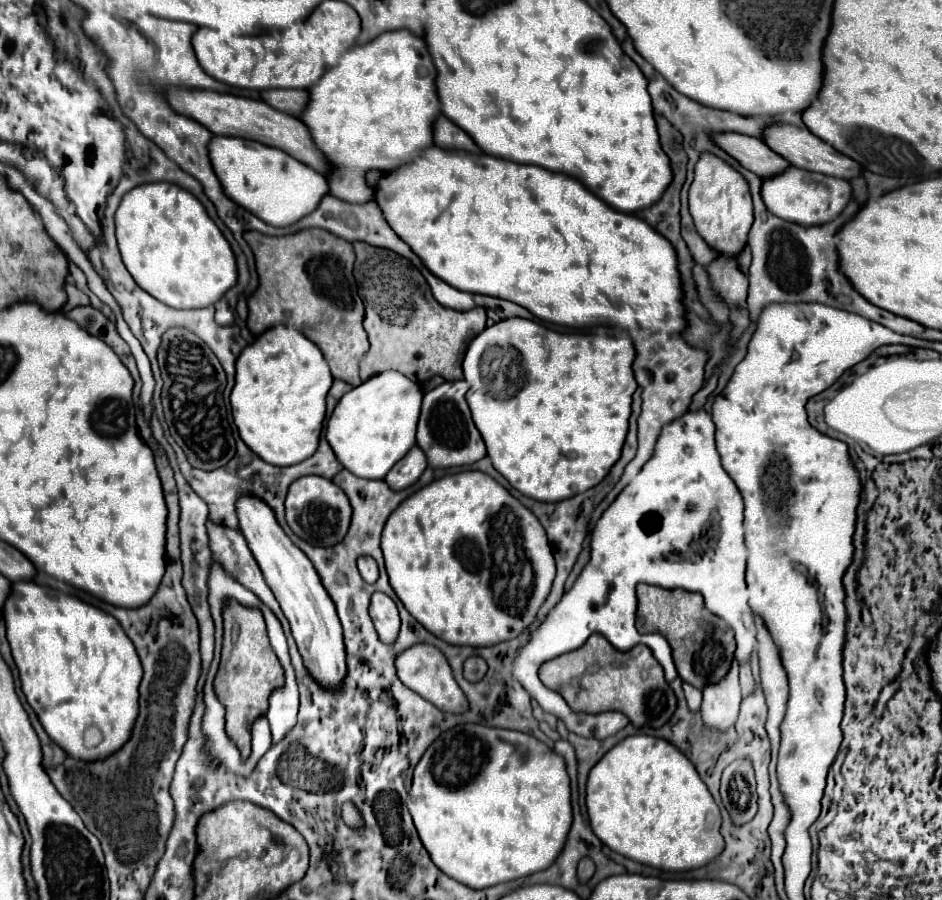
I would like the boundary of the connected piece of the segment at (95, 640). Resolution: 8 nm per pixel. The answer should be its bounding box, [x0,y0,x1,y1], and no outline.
[2,583,142,761]

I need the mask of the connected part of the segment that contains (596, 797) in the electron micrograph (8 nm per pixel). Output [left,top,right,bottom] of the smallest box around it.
[586,735,724,871]

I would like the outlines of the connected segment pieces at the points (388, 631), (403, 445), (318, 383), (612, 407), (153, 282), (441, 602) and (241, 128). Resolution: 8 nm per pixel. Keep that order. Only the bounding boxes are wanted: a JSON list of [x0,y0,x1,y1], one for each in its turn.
[[370,593,400,645],[326,371,422,479],[230,325,330,465],[462,317,638,503],[116,183,238,309],[382,471,556,647],[166,89,332,177]]

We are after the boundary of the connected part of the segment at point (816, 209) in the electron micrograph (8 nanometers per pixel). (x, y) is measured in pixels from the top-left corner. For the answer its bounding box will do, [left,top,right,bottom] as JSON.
[762,167,852,227]

